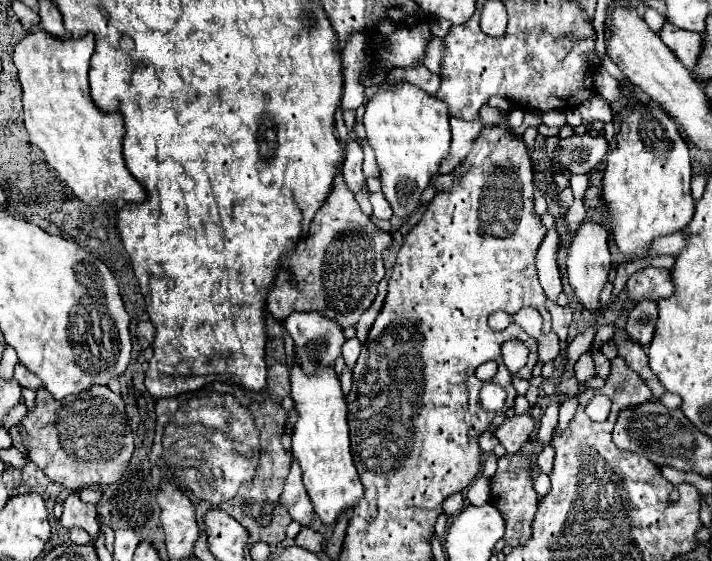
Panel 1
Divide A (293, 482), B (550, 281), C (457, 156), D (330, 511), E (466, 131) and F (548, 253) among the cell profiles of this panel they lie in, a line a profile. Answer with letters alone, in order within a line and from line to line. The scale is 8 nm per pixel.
A
B F
C E
D

